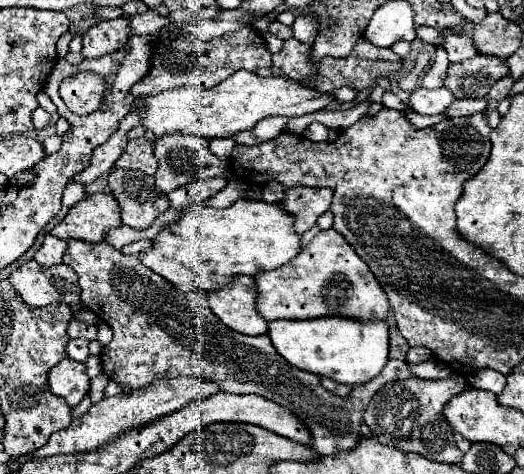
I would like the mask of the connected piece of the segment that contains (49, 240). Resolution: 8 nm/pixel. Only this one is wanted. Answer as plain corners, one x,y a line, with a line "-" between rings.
47,234
43,244
41,244
41,248
35,254
35,260
39,264
43,264
43,266
59,264
61,258
63,258
63,250
65,250
65,240
59,240
59,238

